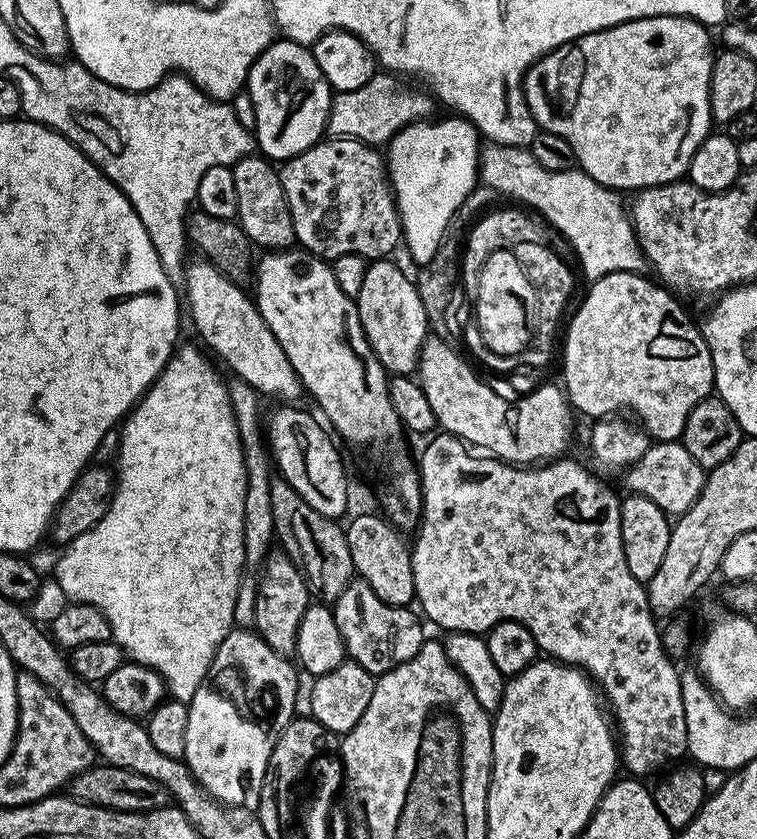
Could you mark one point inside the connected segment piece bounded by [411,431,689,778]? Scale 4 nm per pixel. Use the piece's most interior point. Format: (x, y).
(541, 545)

